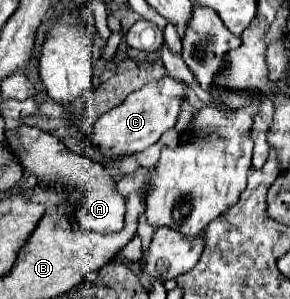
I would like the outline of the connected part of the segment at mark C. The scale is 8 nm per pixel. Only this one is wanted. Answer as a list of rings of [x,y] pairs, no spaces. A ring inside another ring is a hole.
[[[165,76],[157,82],[149,82],[141,90],[129,94],[123,104],[105,112],[89,132],[87,140],[91,146],[99,148],[105,158],[123,158],[131,154],[139,154],[145,148],[153,146],[163,132],[175,126],[179,116],[179,106],[187,94],[187,86],[183,82],[175,82],[171,76]]]

